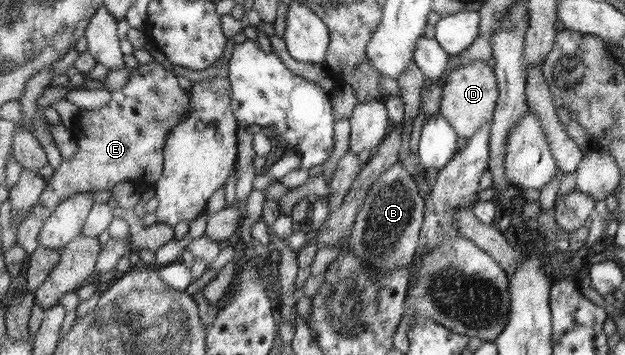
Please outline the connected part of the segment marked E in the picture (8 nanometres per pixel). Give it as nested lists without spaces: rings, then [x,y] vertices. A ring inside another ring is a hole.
[[[153,61],[150,64],[139,65],[130,74],[126,85],[122,89],[111,93],[110,100],[106,106],[96,110],[81,109],[76,118],[76,122],[80,126],[77,154],[72,158],[63,158],[58,169],[54,170],[52,177],[45,180],[46,187],[40,202],[33,208],[33,212],[28,214],[27,218],[22,219],[18,225],[17,244],[30,257],[40,247],[40,242],[38,242],[39,232],[44,226],[46,219],[63,200],[76,193],[112,190],[118,182],[124,182],[124,180],[136,185],[141,193],[156,187],[157,180],[163,173],[163,148],[166,137],[189,114],[189,108],[191,108],[191,94],[180,86],[173,72],[168,72],[158,62]]]

